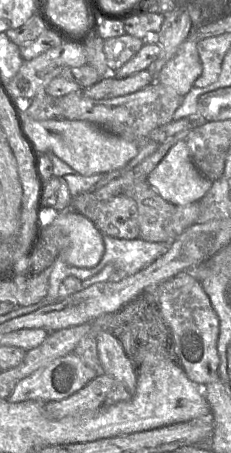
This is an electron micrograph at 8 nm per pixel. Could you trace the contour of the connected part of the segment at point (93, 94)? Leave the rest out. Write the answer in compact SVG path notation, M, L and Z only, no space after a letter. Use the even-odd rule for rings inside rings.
M146 69L126 78L117 78L111 74L104 76L82 91L85 96L91 99L110 99L137 92L153 82L153 75Z

